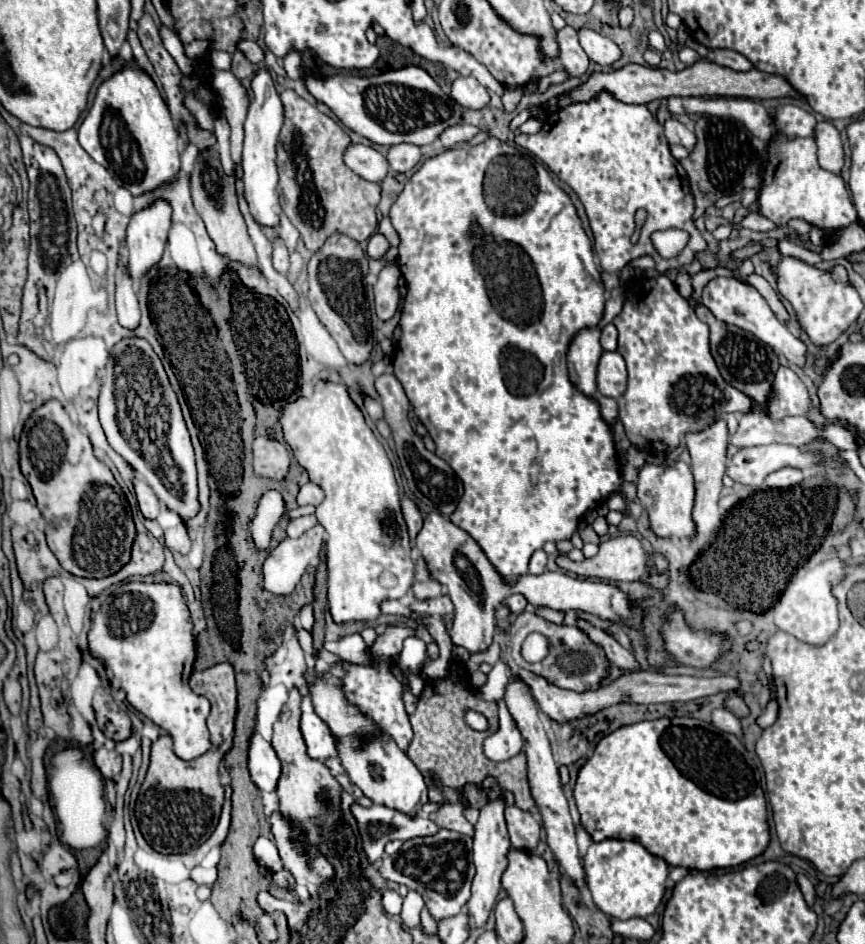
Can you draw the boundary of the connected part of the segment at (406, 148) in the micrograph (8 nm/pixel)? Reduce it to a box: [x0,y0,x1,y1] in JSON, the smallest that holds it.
[386,143,420,173]

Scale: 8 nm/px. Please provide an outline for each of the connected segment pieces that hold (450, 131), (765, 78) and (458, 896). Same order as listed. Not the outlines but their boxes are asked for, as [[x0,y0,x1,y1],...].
[[438,123,480,149],[558,59,802,107],[380,829,474,921]]

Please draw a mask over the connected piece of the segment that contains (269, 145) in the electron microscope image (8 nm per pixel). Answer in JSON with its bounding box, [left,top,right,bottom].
[242,69,284,227]

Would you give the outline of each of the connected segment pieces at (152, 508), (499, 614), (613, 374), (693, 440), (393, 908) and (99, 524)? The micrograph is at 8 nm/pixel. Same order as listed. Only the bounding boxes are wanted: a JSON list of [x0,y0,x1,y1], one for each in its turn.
[[134,479,160,519],[496,603,510,633],[598,351,626,399],[686,419,728,549],[382,891,402,917],[20,401,136,579]]

